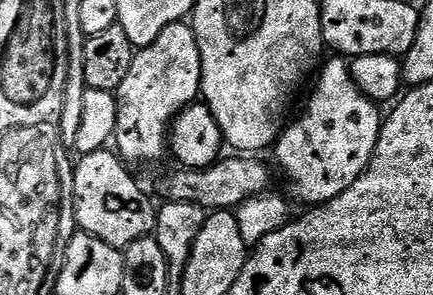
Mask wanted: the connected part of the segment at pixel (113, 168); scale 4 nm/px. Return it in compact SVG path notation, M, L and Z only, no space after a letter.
M106 149L80 156L73 168L73 208L78 228L86 235L99 237L118 249L152 236L157 229L158 208L149 195L133 180L120 155Z

